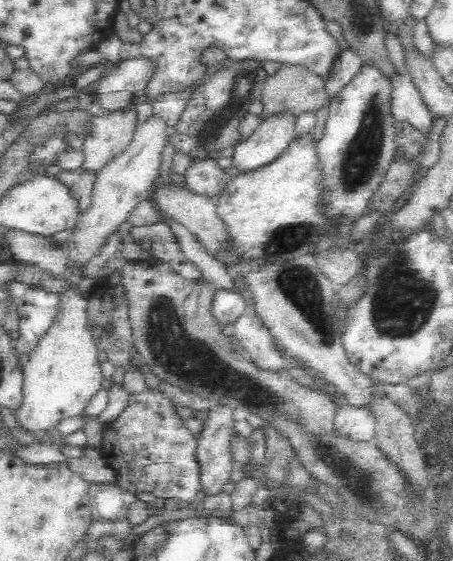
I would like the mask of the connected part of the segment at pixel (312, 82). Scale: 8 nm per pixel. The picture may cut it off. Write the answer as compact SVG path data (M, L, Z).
M284 64L273 75L266 78L260 100L264 104L260 121L264 122L276 114L291 114L294 116L292 119L296 120L296 117L304 112L318 112L331 101L331 96L326 93L325 81L319 76L301 66Z

